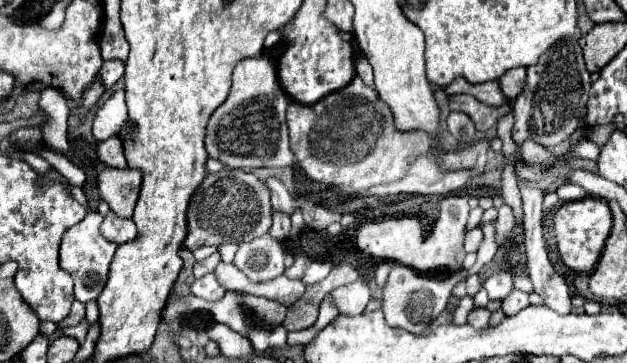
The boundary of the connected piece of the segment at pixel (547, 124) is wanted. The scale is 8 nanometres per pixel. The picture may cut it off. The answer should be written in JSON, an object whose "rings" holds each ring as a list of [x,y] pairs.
{"rings":[[[577,27],[575,35],[559,39],[551,45],[551,51],[545,51],[535,67],[527,69],[527,81],[523,91],[515,99],[515,125],[513,125],[513,141],[521,145],[525,139],[533,139],[535,143],[555,149],[563,145],[571,133],[579,127],[581,111],[587,105],[587,91],[591,87],[589,71],[583,61],[583,53],[579,47],[581,29]]]}

